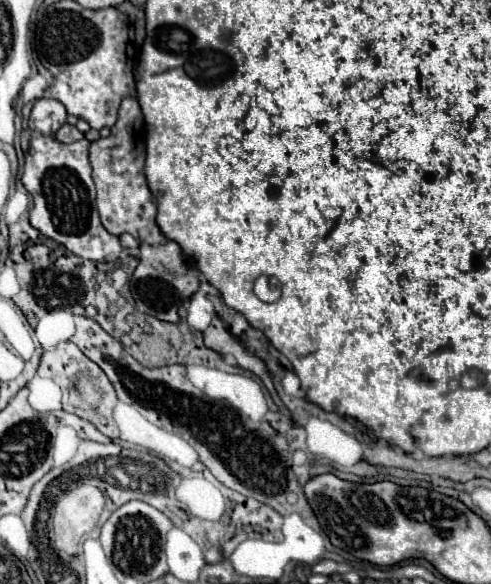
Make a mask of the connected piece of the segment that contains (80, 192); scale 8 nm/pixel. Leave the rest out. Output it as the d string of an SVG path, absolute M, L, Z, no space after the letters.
M37 135L25 155L21 183L33 197L31 225L53 241L65 245L71 253L91 261L117 261L123 247L119 237L111 235L99 219L95 205L95 185L89 165L89 141L61 143L53 135Z

